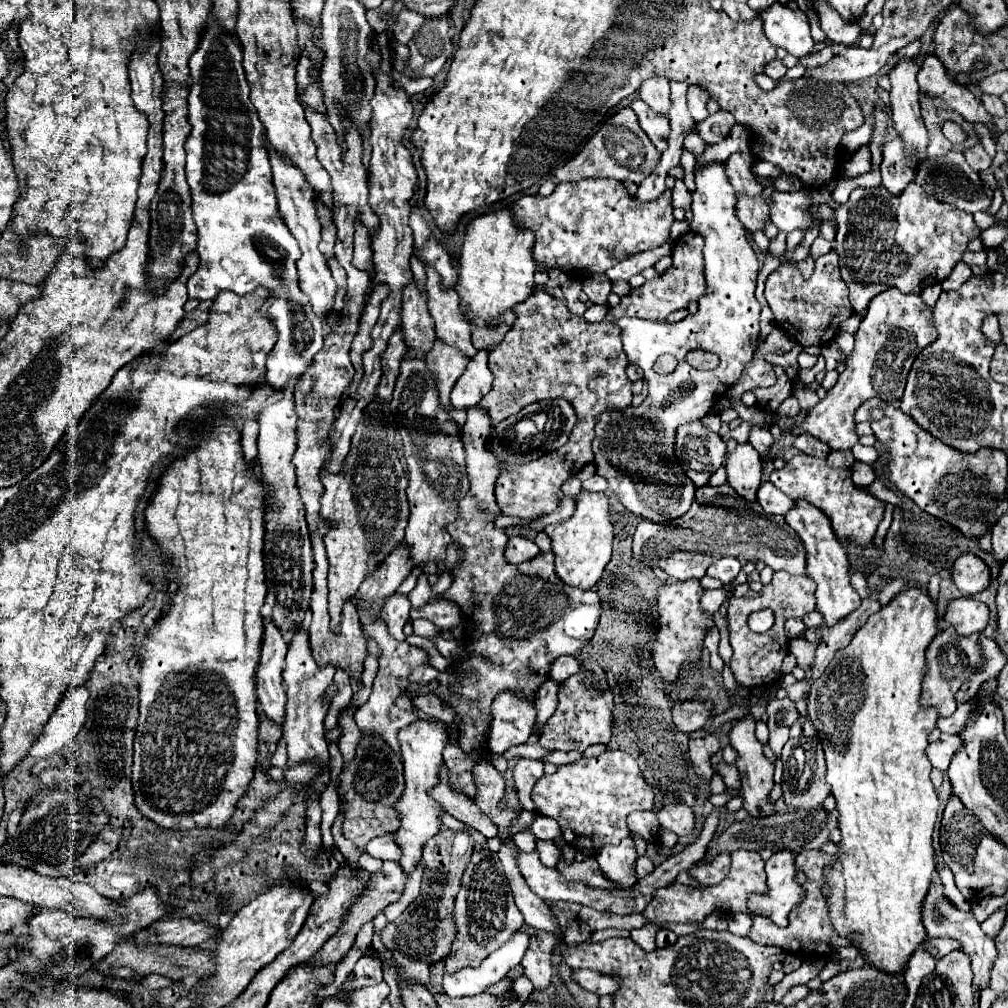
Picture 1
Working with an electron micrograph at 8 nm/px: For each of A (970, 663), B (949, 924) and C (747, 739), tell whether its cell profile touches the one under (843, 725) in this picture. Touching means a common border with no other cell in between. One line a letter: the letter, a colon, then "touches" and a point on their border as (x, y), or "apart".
A: touches (923, 677)
B: touches (921, 912)
C: apart

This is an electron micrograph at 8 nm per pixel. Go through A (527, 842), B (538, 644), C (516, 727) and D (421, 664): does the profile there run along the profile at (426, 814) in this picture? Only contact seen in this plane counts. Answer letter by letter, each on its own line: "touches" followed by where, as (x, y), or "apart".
A: apart
B: touches (445, 744)
C: apart
D: touches (400, 730)

